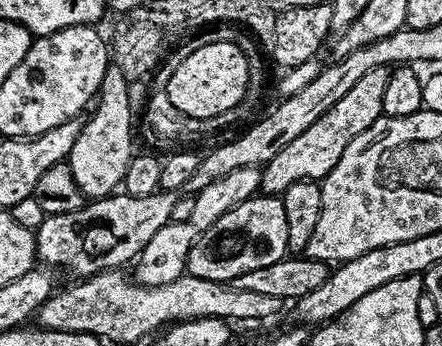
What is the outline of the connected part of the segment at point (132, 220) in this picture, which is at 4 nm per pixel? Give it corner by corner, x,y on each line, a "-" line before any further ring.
158,190
147,198
135,198
124,194
112,194
100,199
90,199
79,210
67,214
46,216
45,221
35,229
37,238
37,258
42,265
50,269
66,268
74,272
77,278
86,278
109,269
124,269
125,263
136,261
141,251
155,238
158,230
163,230
165,224
171,221
171,210
177,196
172,192

